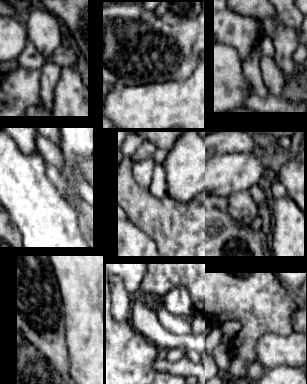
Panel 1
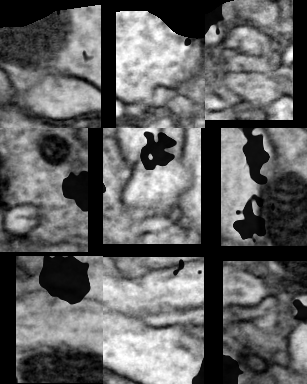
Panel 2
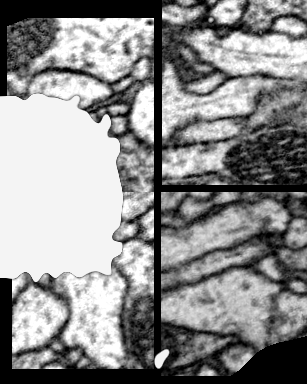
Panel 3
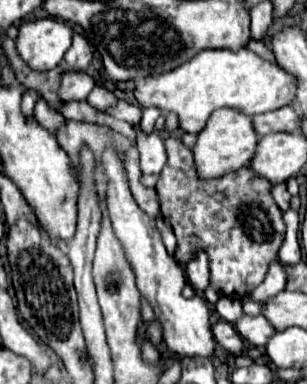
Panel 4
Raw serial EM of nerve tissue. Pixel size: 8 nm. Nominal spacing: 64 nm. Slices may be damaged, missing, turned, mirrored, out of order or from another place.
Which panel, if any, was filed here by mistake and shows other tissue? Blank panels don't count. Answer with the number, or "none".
none

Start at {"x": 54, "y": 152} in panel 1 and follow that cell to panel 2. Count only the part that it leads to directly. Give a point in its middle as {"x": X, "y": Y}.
{"x": 198, "y": 332}

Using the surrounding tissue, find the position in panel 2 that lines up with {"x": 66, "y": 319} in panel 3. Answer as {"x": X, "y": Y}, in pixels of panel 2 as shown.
{"x": 189, "y": 179}

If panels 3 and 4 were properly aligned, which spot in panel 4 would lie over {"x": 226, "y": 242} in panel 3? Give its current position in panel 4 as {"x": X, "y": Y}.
{"x": 99, "y": 156}

